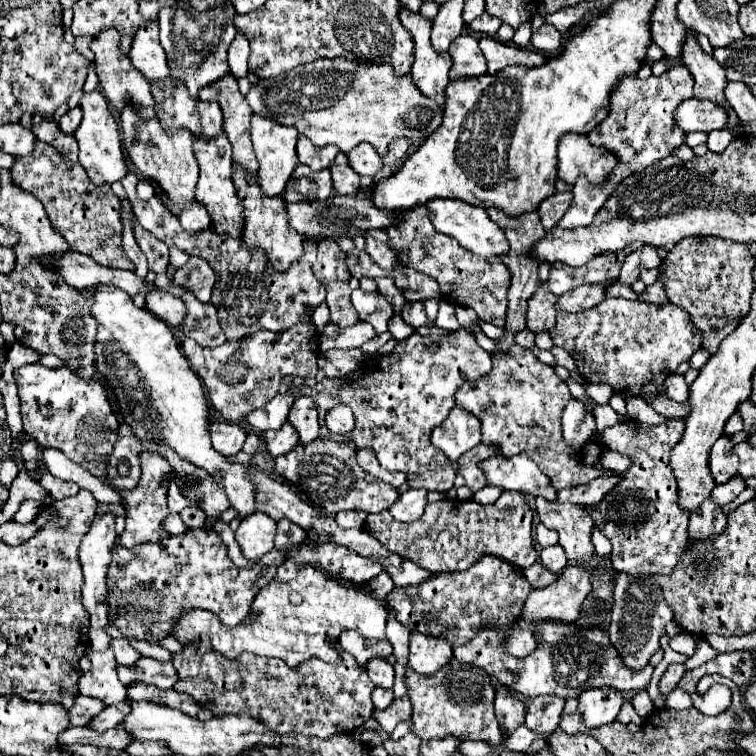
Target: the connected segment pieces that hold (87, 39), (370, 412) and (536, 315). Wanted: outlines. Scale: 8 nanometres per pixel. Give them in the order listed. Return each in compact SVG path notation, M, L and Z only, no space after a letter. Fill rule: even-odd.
M90 35L78 36L74 43L76 50L91 62L94 61L94 54L90 49L90 43L93 39Z
M462 327L442 337L410 335L408 339L402 339L398 347L390 355L378 357L370 365L346 377L322 379L312 389L292 387L290 393L296 397L310 395L314 399L320 415L320 437L330 435L324 425L326 413L340 403L348 405L354 411L356 427L350 435L334 435L332 441L354 441L358 449L370 447L376 451L376 457L384 469L408 473L410 487L444 493L452 489L456 471L446 455L432 447L430 433L456 407L456 389L464 381L480 379L492 369L492 355L476 343L470 331ZM430 341L440 343L440 351L434 355L426 351L426 343ZM402 345L404 349L398 349Z
M542 283L538 291L528 299L526 325L532 333L550 331L556 323L556 295L548 291L548 283Z

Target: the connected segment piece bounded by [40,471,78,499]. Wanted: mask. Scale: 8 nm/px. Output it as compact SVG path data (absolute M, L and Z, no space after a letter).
M48 471L40 477L40 483L44 485L46 491L52 493L54 499L64 499L64 497L74 497L78 493L78 485L72 483L72 481L64 481L64 479L58 479L54 475L50 475Z

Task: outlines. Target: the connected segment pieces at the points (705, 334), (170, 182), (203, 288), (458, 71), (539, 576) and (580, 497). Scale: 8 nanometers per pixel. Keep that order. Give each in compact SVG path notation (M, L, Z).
M692 317L692 323L702 331L702 347L710 353L716 353L722 339L726 339L738 325L718 317Z
M124 107L124 111L120 113L120 125L122 125L122 135L124 135L124 145L126 151L134 163L134 167L150 181L156 181L158 187L162 187L164 195L174 203L176 209L184 209L188 205L194 203L194 191L196 191L196 181L198 181L198 163L196 157L192 153L192 133L190 131L176 131L176 135L168 135L162 127L160 121L154 117L150 121L140 123L140 115L136 115L136 111L132 111L132 107Z
M190 257L188 263L176 271L174 283L192 291L202 303L210 303L210 293L216 283L216 275L206 259Z
M460 35L460 39L452 41L450 47L452 55L452 71L450 79L484 75L486 73L486 59L478 47L478 39L474 35Z
M534 563L532 567L524 569L522 573L524 573L524 577L528 579L528 583L530 583L532 587L544 587L544 585L550 585L550 583L556 579L556 575L552 575L552 573L550 573L546 567L542 567L540 563Z
M598 477L596 481L572 489L558 491L558 501L570 501L576 505L596 505L600 499L604 499L604 493L612 491L620 483L620 477Z

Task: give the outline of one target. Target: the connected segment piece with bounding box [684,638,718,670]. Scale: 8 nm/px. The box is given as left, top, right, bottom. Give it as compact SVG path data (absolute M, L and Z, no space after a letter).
M700 638L700 641L698 641L698 645L696 647L695 654L690 659L686 660L684 665L687 670L691 670L715 658L717 655L718 652L712 649L712 647L706 643L704 638Z

